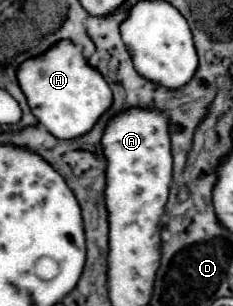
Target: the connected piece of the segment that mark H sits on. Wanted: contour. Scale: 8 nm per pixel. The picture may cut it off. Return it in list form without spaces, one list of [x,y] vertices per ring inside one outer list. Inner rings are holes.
[[[59,41],[43,57],[25,61],[17,77],[33,115],[57,139],[73,139],[89,133],[99,117],[113,105],[113,93],[107,81],[89,67],[81,49],[71,41]]]

